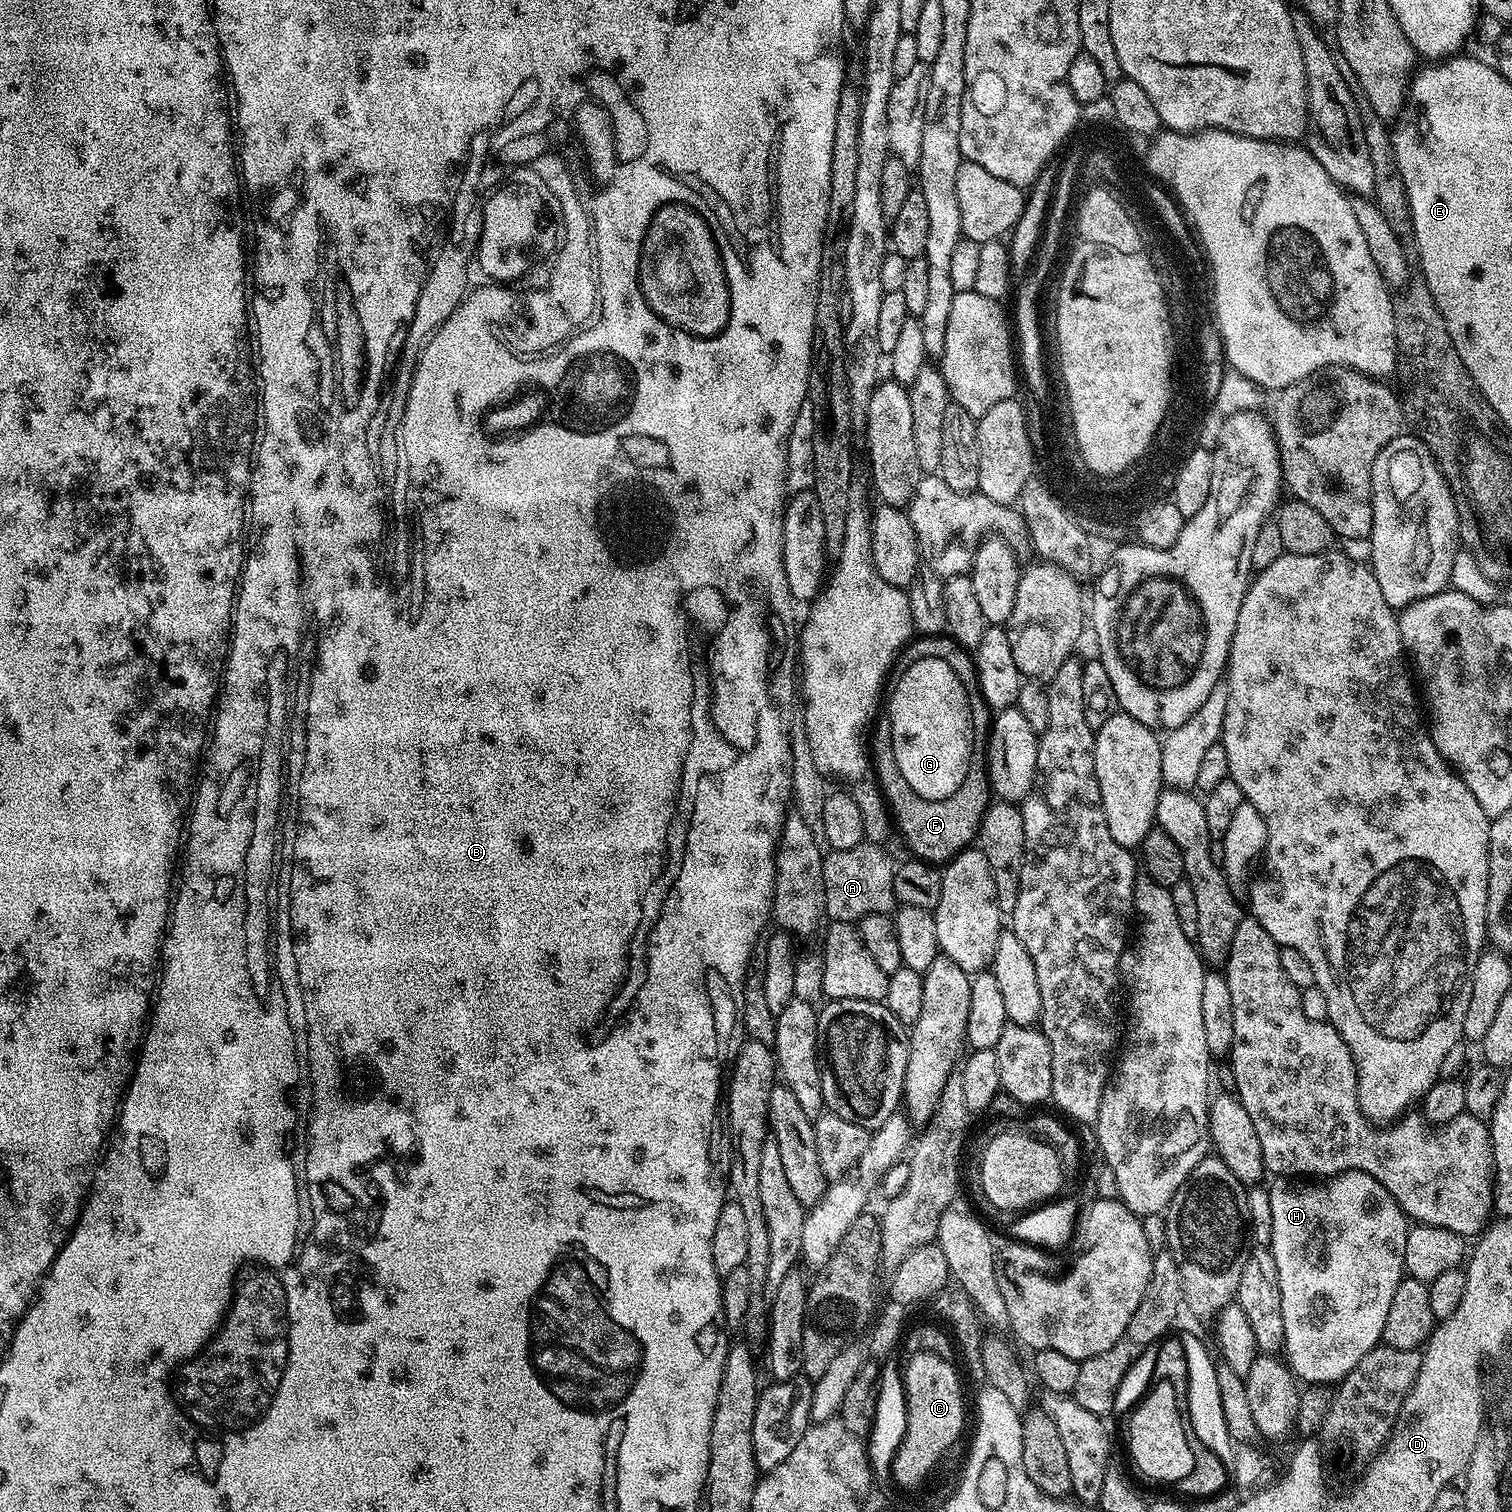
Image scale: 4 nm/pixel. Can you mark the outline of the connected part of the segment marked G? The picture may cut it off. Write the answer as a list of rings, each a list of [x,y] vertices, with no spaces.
[[[937,656],[922,658],[910,666],[910,670],[899,673],[895,677],[896,685],[892,688],[892,697],[888,700],[886,714],[890,718],[890,734],[894,746],[894,762],[898,762],[898,770],[902,770],[902,778],[906,778],[910,790],[924,800],[945,800],[962,786],[968,773],[968,765],[972,763],[972,715],[968,705],[968,695],[958,682],[958,674],[946,666]]]

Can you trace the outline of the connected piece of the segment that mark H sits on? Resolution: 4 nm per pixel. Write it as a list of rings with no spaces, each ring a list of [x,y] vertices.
[[[1344,1172],[1331,1182],[1276,1182],[1276,1185],[1268,1188],[1268,1197],[1270,1198],[1270,1218],[1272,1219],[1270,1251],[1274,1258],[1274,1266],[1278,1266],[1278,1290],[1282,1298],[1283,1355],[1297,1381],[1308,1386],[1335,1385],[1343,1380],[1346,1374],[1350,1374],[1350,1370],[1354,1370],[1354,1366],[1358,1366],[1358,1362],[1362,1362],[1362,1358],[1366,1358],[1366,1354],[1370,1354],[1372,1348],[1381,1343],[1386,1326],[1386,1314],[1390,1311],[1394,1290],[1398,1290],[1400,1281],[1406,1276],[1404,1255],[1406,1254],[1406,1234],[1410,1221],[1398,1206],[1398,1202],[1394,1202],[1394,1198],[1386,1190],[1386,1186],[1382,1186],[1382,1182],[1370,1178],[1365,1172]]]

